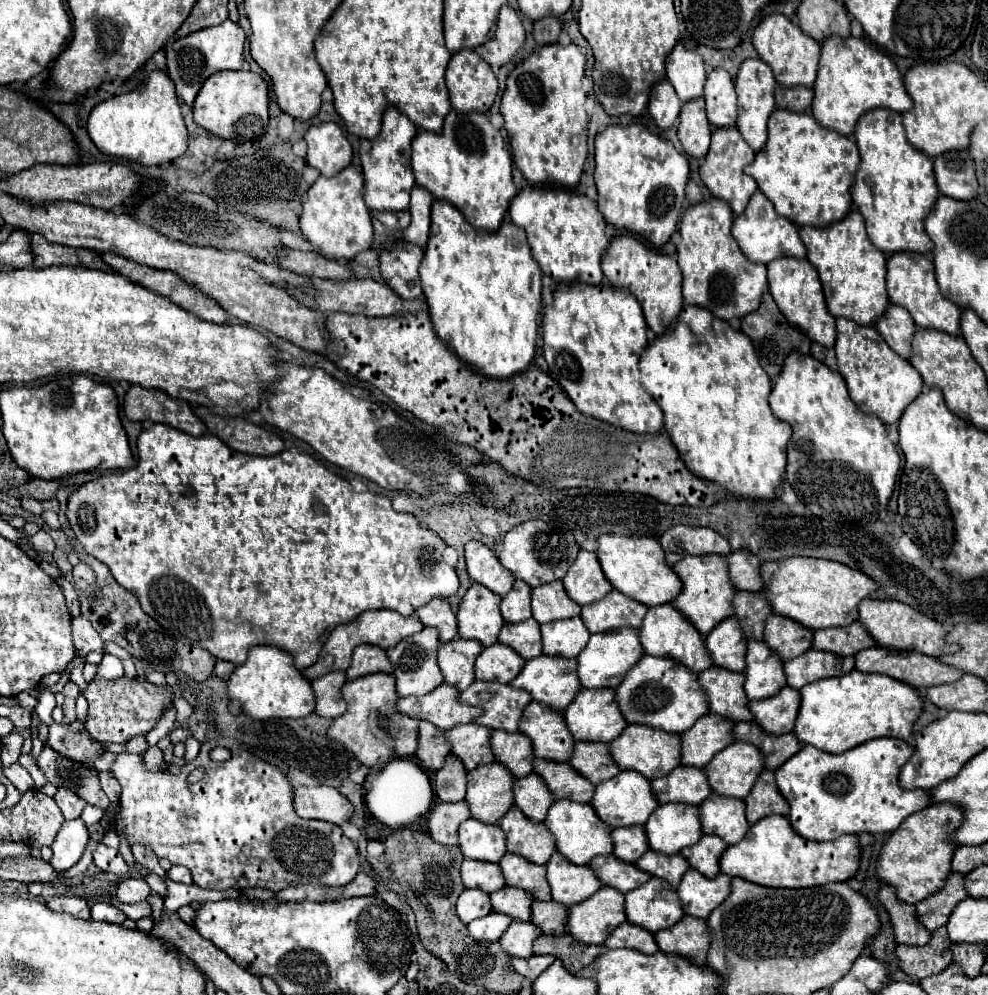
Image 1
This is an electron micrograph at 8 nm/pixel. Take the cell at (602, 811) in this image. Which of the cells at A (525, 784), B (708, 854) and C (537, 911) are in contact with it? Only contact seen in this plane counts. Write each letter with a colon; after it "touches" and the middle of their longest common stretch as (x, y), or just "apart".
A: apart
B: apart
C: apart

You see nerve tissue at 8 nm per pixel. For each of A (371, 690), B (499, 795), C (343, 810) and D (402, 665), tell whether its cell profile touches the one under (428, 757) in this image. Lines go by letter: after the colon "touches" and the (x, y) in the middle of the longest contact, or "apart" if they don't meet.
A: touches (417, 739)
B: apart
C: apart
D: apart

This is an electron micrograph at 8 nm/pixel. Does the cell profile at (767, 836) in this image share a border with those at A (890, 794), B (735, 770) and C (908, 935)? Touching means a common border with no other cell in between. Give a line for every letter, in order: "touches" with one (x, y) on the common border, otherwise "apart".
A: touches (815, 840)
B: apart
C: apart

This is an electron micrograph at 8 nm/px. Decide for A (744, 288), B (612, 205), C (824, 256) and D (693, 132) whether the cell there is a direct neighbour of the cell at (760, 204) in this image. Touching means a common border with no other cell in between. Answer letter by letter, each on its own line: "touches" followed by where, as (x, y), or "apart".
A: touches (740, 246)
B: apart
C: touches (802, 242)
D: apart

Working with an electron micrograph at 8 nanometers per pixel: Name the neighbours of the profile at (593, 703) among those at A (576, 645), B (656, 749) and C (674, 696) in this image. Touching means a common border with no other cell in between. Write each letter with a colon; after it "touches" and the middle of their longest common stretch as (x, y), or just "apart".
A: apart
B: touches (618, 734)
C: touches (618, 708)

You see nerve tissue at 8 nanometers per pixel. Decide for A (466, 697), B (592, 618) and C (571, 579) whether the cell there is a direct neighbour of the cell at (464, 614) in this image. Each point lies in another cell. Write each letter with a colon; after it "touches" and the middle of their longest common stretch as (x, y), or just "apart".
A: apart
B: apart
C: apart

